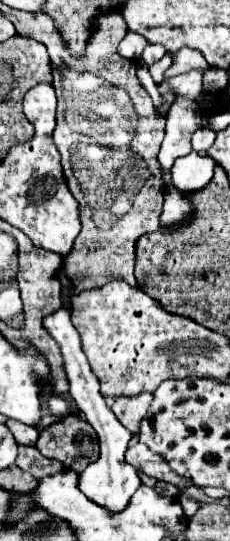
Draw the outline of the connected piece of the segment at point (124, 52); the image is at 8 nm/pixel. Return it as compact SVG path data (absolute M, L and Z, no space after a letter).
M129 32L123 40L121 40L121 50L119 54L123 58L131 58L131 60L139 60L143 48L147 46L147 40L141 36L141 34L135 34L135 32Z

